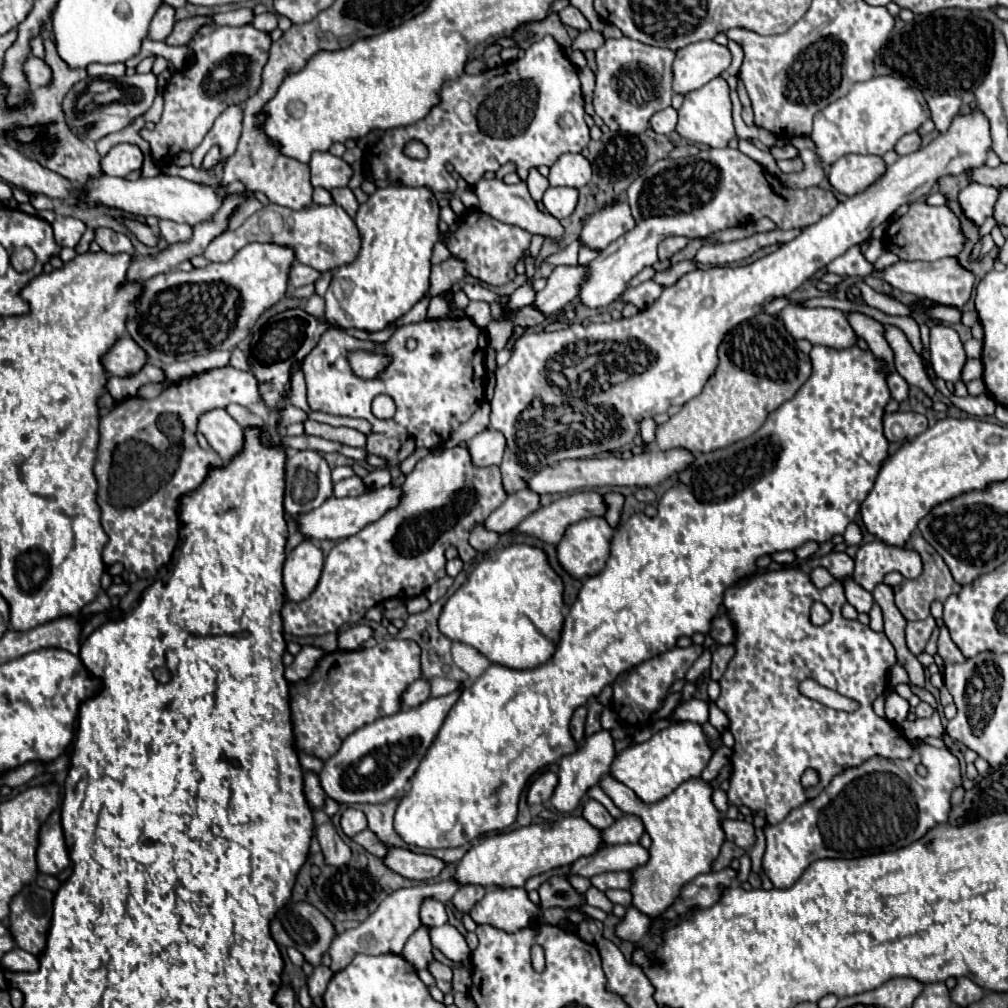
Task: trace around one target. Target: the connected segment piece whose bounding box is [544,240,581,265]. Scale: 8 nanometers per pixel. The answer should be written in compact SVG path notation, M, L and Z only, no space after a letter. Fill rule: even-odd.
M576 240L559 253L546 258L544 262L552 265L574 265L574 263L578 263L578 252L580 246L581 244Z

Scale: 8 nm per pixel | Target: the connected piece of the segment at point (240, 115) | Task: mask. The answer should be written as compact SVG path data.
M240 103L226 107L226 111L222 111L222 115L216 119L214 127L204 137L204 141L192 151L194 167L200 167L202 157L208 153L208 149L212 145L220 145L222 157L228 159L236 151L236 145L238 145L238 139L242 133L242 121L244 121L244 109Z

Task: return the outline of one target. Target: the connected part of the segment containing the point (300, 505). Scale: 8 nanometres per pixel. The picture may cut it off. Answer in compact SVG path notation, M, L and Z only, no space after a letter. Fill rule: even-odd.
M296 451L286 459L284 509L288 515L306 513L330 497L330 467L316 451Z

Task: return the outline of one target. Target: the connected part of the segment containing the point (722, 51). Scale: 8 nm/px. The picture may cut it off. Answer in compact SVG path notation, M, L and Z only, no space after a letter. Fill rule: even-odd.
M698 41L676 53L674 59L674 93L700 89L714 77L722 75L732 63L732 53L716 41Z

